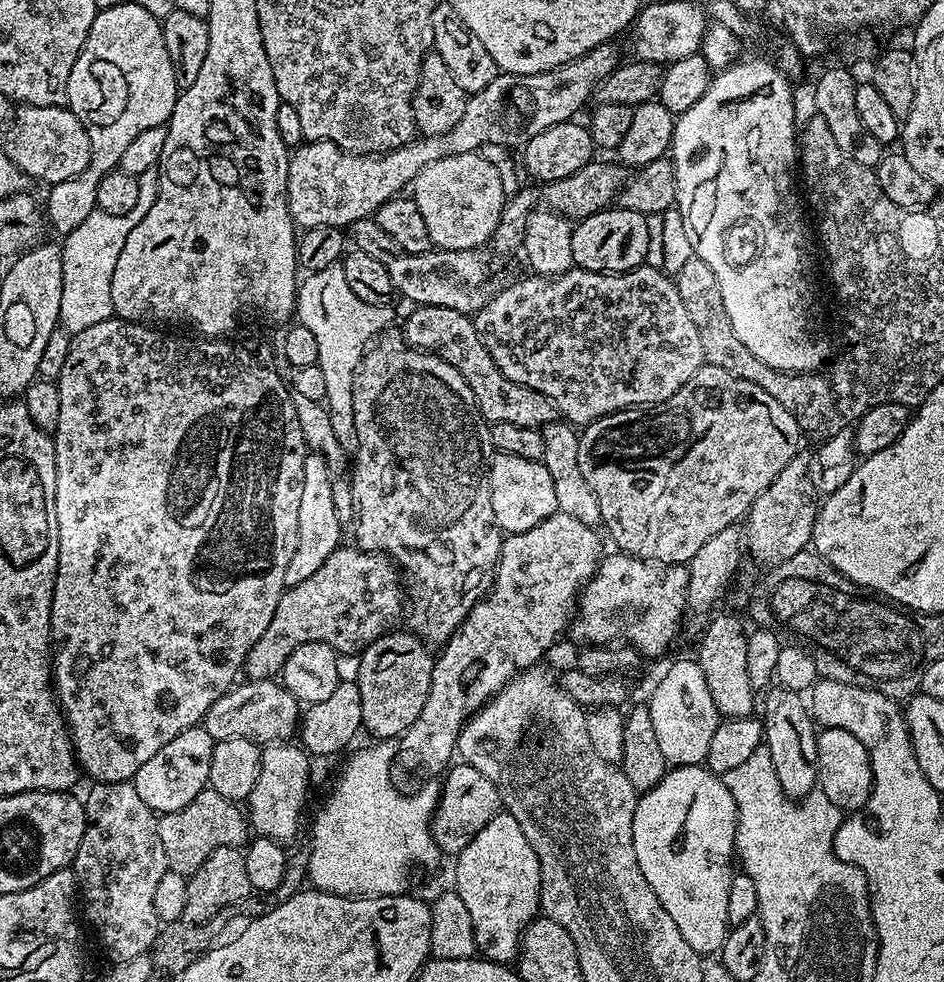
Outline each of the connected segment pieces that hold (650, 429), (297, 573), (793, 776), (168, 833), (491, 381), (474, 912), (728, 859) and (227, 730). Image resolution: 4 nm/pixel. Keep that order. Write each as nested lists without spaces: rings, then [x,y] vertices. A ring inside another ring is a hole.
[[[705,362],[693,374],[690,382],[686,382],[677,392],[670,394],[670,398],[639,408],[623,408],[620,412],[598,418],[593,424],[583,425],[579,438],[578,470],[582,470],[582,478],[586,478],[590,490],[594,490],[598,498],[600,519],[603,527],[608,527],[613,542],[620,547],[617,549],[623,555],[650,560],[654,564],[687,565],[688,561],[694,558],[694,554],[698,554],[698,549],[705,542],[710,542],[710,538],[714,538],[714,534],[726,530],[726,526],[731,524],[739,525],[747,517],[758,494],[762,494],[762,490],[766,490],[766,486],[770,486],[770,482],[774,482],[774,478],[778,478],[778,474],[782,474],[782,470],[786,470],[788,463],[801,451],[802,433],[794,414],[790,414],[790,410],[786,410],[782,402],[770,398],[770,394],[766,394],[762,386],[754,386],[754,382],[746,382],[722,370],[722,366]]]
[[[309,454],[304,459],[304,477],[302,478],[302,502],[298,505],[298,546],[294,550],[294,558],[290,558],[290,566],[286,566],[286,585],[306,582],[334,550],[341,547],[340,528],[342,521],[338,518],[338,510],[334,510],[334,490],[332,475],[328,463],[319,454]]]
[[[779,686],[769,687],[763,696],[763,743],[770,750],[770,758],[774,758],[774,772],[778,774],[778,782],[782,782],[782,790],[787,796],[803,798],[818,784],[818,725],[812,718],[809,701],[801,693]]]
[[[206,787],[194,802],[190,802],[190,806],[163,813],[158,819],[158,838],[162,838],[162,850],[166,850],[169,869],[187,878],[194,875],[198,866],[202,866],[218,846],[240,848],[249,839],[250,825],[245,813],[236,808],[239,807],[233,801]]]
[[[429,304],[413,307],[411,310],[413,312],[409,314],[404,328],[402,327],[404,339],[408,341],[411,347],[422,348],[425,352],[433,352],[438,358],[450,362],[450,366],[454,366],[454,370],[458,370],[458,374],[462,374],[462,378],[474,394],[477,410],[480,411],[481,416],[488,421],[489,425],[498,422],[514,422],[514,426],[543,429],[545,424],[557,419],[556,406],[546,394],[522,386],[518,382],[506,378],[506,374],[502,374],[502,370],[498,370],[494,358],[490,358],[490,350],[486,350],[486,346],[478,334],[475,319],[469,313],[450,310],[446,306],[430,306]]]
[[[501,811],[455,857],[454,890],[470,910],[479,955],[495,964],[511,965],[520,955],[520,939],[528,925],[541,915],[540,867],[534,846],[526,842],[518,818]]]
[[[699,764],[673,767],[649,792],[637,799],[634,810],[634,854],[638,854],[638,870],[642,870],[650,890],[658,894],[662,910],[670,914],[674,926],[686,938],[690,950],[701,954],[719,953],[728,937],[726,914],[730,882],[734,875],[736,850],[736,807],[723,779],[707,766]]]
[[[248,680],[240,682],[224,693],[210,710],[206,710],[202,726],[214,741],[226,738],[246,738],[265,746],[295,737],[302,715],[300,701],[294,699],[283,683],[271,680]]]

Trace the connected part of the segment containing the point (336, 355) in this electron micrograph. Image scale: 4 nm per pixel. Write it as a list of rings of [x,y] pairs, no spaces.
[[[340,262],[326,266],[326,270],[307,273],[295,298],[295,315],[299,323],[304,324],[306,330],[311,330],[318,342],[318,364],[326,377],[326,407],[330,414],[330,426],[334,426],[334,434],[341,442],[351,441],[356,435],[352,389],[356,367],[369,345],[391,325],[388,323],[392,320],[393,309],[362,302],[362,298],[350,290],[350,282],[346,282],[344,266]]]

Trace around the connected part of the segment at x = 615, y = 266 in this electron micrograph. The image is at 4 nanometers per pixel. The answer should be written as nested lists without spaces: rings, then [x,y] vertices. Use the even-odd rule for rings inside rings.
[[[609,206],[603,212],[595,212],[579,221],[572,230],[572,249],[574,250],[573,265],[585,268],[587,272],[629,272],[632,268],[639,268],[648,256],[648,224],[649,217],[634,210],[626,210],[619,206]]]

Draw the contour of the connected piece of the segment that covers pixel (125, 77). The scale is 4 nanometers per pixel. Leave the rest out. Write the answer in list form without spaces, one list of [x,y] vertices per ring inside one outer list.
[[[122,2],[118,6],[99,9],[94,18],[94,26],[90,26],[90,34],[78,54],[78,62],[74,62],[74,66],[70,70],[70,78],[68,79],[68,103],[66,106],[75,114],[78,118],[78,122],[82,122],[82,126],[86,130],[86,138],[90,138],[92,161],[88,164],[87,173],[89,175],[94,174],[93,177],[99,178],[105,176],[107,172],[113,171],[113,169],[119,165],[126,146],[130,146],[130,142],[134,142],[134,138],[138,138],[138,134],[143,134],[145,130],[154,130],[154,126],[165,126],[169,118],[172,117],[172,111],[176,105],[178,89],[176,79],[174,78],[174,66],[170,62],[170,54],[166,54],[166,42],[162,38],[160,26],[161,21],[157,16],[150,14],[150,10],[146,10],[134,2]]]

